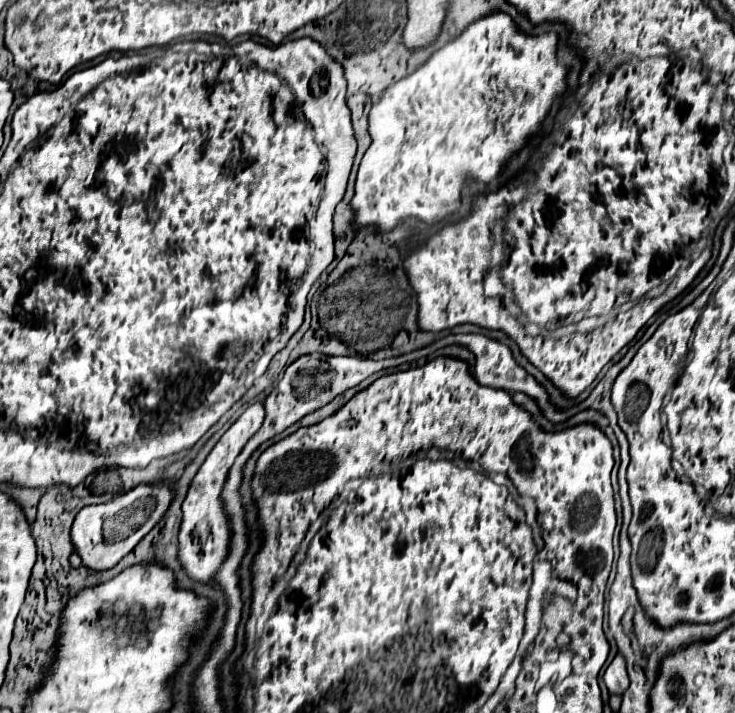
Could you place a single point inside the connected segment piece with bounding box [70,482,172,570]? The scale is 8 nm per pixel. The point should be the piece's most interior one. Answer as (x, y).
(134, 514)

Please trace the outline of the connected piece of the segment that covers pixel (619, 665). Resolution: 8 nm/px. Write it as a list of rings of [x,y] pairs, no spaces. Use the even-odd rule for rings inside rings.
[[[616,654],[610,666],[604,672],[606,688],[610,694],[624,694],[628,688],[628,674],[626,674],[626,662],[622,654]]]

